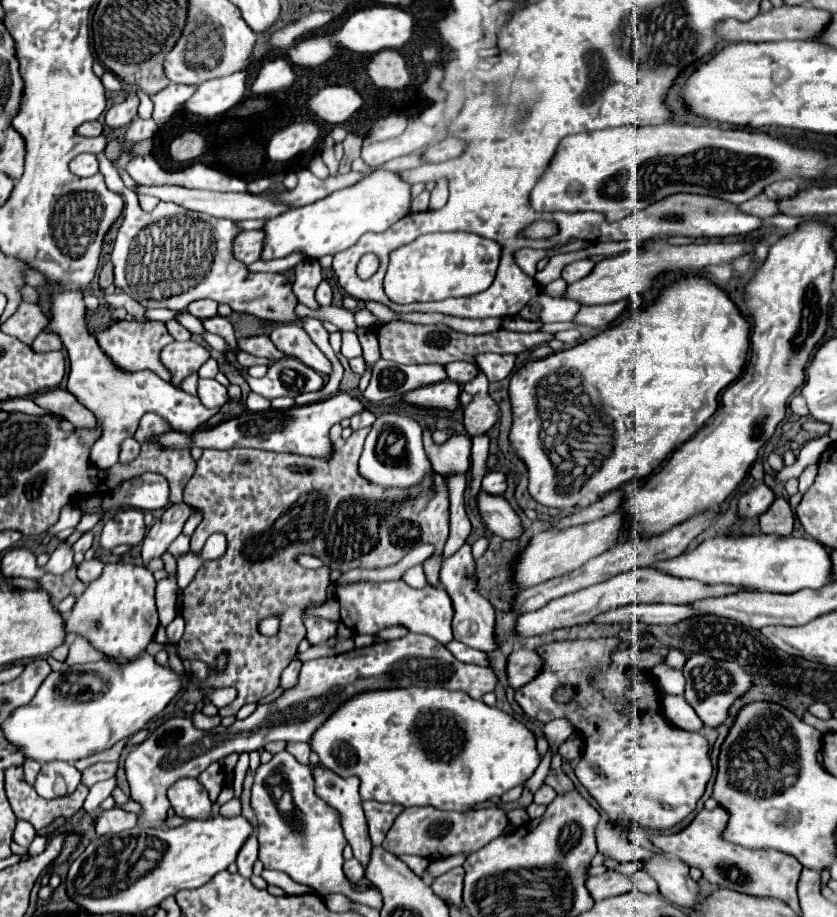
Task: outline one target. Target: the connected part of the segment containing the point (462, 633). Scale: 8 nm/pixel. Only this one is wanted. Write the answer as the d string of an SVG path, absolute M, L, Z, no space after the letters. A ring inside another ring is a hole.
M464 544L454 556L446 558L446 562L442 564L440 582L454 602L454 610L456 610L454 620L452 620L454 638L468 644L470 648L478 648L478 650L490 654L490 652L498 650L498 644L496 644L496 638L494 638L496 614L494 614L494 608L490 606L490 602L476 590L476 584L470 578L472 574L474 574L474 560L472 560L472 554L470 554L470 544ZM462 626L466 626L466 628L462 630Z

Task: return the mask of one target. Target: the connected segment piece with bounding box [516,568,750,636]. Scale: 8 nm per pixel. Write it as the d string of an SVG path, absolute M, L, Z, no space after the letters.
M634 568L630 572L614 576L612 580L594 584L592 588L584 588L580 592L556 598L556 600L548 602L544 608L538 608L536 612L526 612L524 616L518 618L516 632L520 636L538 636L544 632L552 632L556 628L584 624L602 612L608 612L608 610L614 610L620 606L628 606L628 604L694 604L704 598L730 596L730 594L738 594L744 590L750 590L750 588L740 588L740 586L730 586L730 584L708 586L698 580L686 580L686 578L676 578L676 576L664 574L658 568Z

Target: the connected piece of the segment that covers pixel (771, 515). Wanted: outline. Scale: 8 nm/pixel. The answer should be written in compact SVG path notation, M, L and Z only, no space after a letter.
M776 498L774 504L760 516L760 528L762 534L790 536L794 530L794 514L788 500Z

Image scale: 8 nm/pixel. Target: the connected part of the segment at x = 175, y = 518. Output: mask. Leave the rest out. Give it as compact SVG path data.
M184 502L172 504L170 508L164 510L160 522L154 522L154 526L148 530L148 534L146 534L144 542L142 542L144 566L148 566L148 562L152 558L160 558L168 550L168 546L182 532L182 526L184 526L184 522L188 520L188 516L192 512L194 510Z

